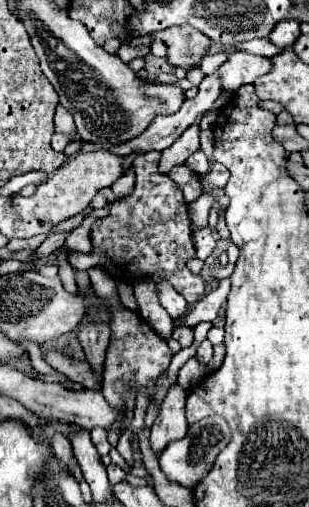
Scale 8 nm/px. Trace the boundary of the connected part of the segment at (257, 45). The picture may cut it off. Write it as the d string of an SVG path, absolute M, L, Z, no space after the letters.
M263 38L263 40L251 40L251 42L241 42L241 44L235 44L237 50L245 50L245 52L251 52L251 54L263 54L267 58L273 58L277 56L277 52L285 52L281 48L277 48L271 40Z

